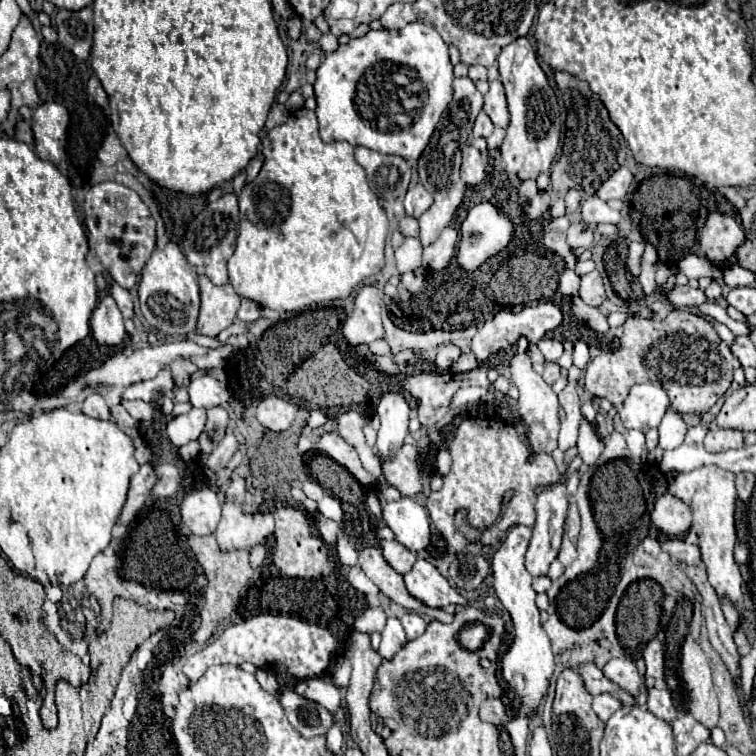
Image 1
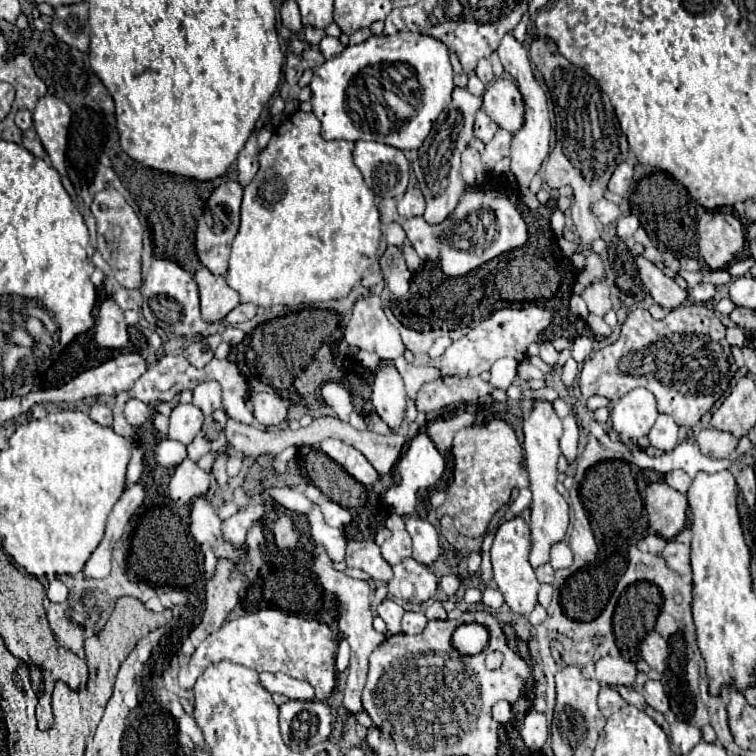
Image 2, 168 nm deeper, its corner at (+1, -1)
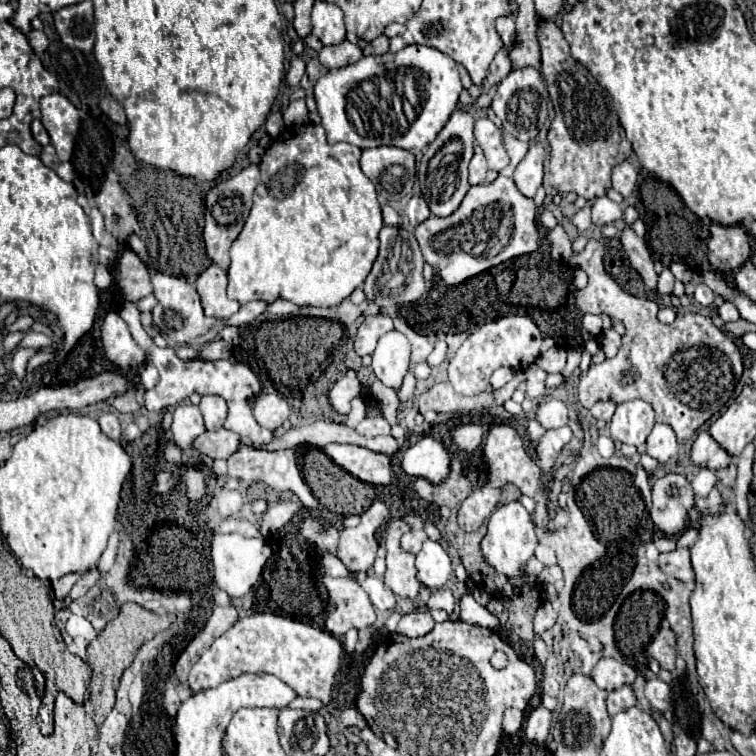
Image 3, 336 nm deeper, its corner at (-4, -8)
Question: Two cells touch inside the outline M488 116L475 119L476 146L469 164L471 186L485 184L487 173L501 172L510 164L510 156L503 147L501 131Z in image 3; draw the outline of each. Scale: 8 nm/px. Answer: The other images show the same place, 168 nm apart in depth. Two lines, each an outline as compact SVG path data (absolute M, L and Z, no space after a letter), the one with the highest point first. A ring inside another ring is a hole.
M488 116L475 119L474 137L476 145L482 148L490 171L501 172L510 164L510 156L503 147L501 131Z
M475 146L474 155L469 164L469 182L471 186L485 184L489 167L482 148Z

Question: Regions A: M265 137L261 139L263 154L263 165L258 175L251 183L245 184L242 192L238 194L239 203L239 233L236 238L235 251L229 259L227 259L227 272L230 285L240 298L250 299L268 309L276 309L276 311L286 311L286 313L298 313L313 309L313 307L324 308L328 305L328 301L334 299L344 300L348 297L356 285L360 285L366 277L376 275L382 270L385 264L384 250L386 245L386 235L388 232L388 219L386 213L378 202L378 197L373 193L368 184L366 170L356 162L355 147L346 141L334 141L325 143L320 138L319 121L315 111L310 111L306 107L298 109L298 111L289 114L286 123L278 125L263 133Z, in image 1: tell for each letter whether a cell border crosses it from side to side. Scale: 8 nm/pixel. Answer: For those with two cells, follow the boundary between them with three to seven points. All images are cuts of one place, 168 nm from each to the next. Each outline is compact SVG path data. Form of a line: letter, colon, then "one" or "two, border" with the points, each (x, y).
A: one

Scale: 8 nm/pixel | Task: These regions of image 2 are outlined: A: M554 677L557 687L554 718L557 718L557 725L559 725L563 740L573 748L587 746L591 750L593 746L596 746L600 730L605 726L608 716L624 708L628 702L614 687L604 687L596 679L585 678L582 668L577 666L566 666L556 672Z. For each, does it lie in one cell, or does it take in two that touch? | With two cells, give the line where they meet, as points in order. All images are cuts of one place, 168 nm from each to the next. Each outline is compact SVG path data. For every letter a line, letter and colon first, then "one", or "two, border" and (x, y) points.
A: two, border (603, 686), (598, 691), (597, 706), (598, 710), (606, 718)

